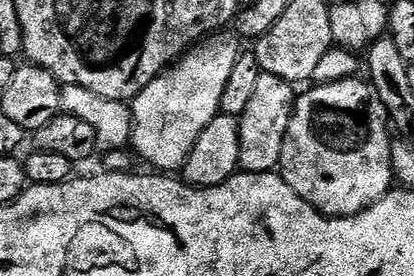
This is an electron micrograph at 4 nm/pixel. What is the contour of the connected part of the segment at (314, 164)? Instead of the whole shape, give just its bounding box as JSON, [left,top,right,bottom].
[279,78,395,216]

